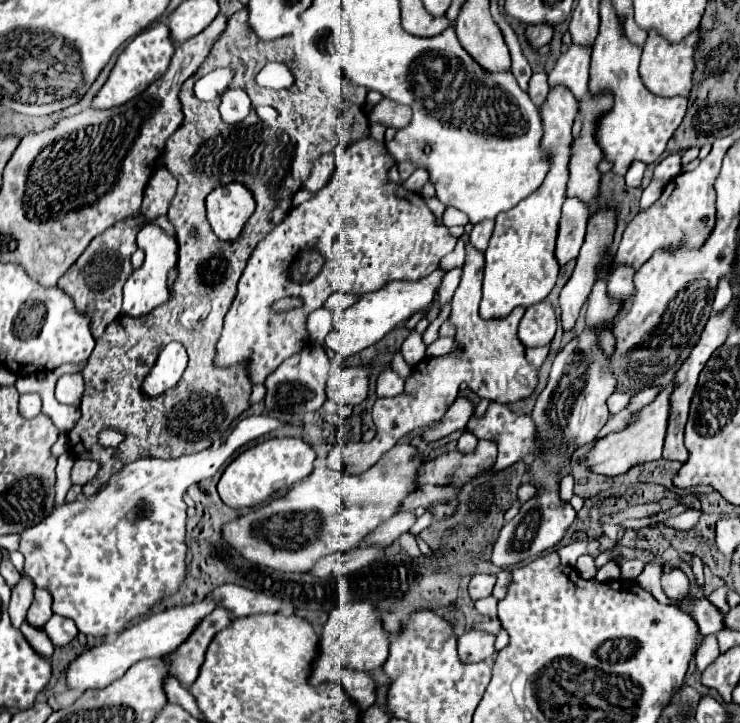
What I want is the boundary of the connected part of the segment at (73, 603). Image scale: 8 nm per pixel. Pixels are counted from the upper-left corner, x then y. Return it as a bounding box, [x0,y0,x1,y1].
[20,416,284,636]

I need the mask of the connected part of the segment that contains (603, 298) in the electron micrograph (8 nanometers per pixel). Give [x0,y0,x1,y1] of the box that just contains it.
[586,280,620,326]

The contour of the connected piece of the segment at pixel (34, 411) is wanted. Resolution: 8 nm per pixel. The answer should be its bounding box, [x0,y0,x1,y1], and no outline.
[20,394,42,418]

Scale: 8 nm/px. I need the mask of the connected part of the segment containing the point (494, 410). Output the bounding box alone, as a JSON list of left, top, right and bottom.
[466,402,534,476]

